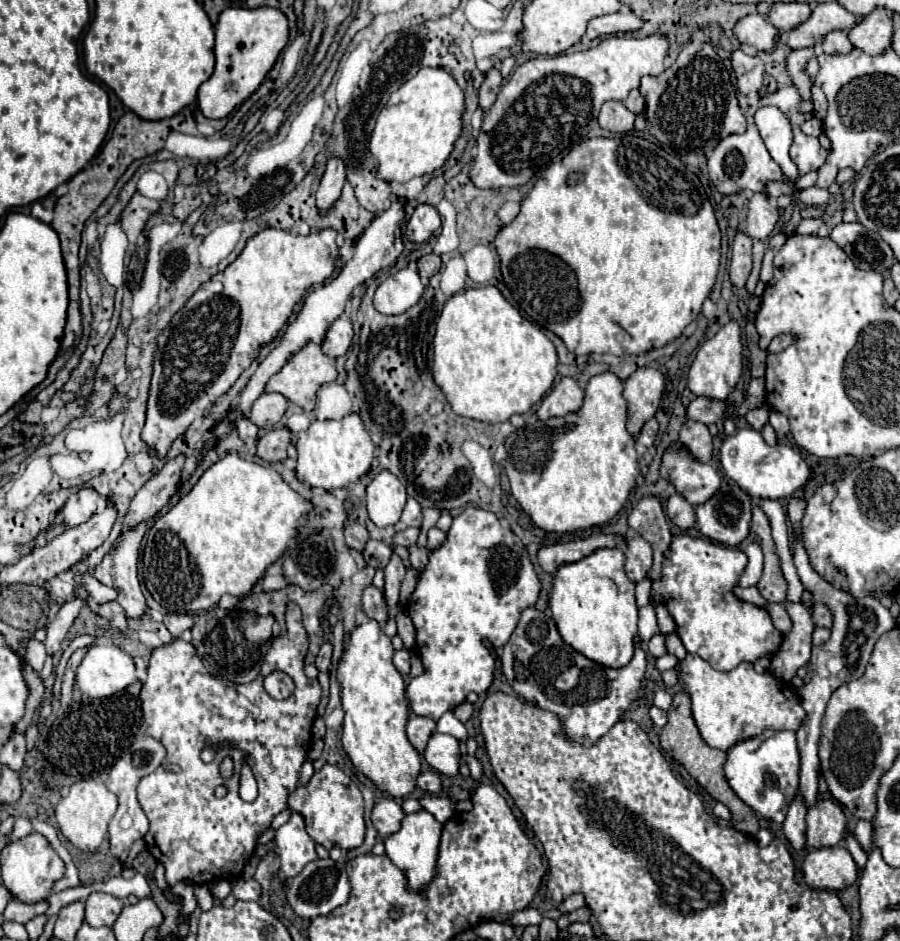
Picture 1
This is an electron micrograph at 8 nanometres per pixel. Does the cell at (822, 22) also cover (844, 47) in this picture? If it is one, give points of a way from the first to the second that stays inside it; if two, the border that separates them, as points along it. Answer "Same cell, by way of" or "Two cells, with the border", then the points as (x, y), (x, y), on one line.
Two cells, with the border (818, 47), (819, 42), (822, 42), (823, 34), (829, 33), (831, 30), (845, 31)

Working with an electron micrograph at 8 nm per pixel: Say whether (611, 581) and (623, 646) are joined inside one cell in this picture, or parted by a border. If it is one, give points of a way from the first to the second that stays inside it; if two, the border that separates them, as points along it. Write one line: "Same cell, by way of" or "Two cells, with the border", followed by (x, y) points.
Same cell, by way of (604, 617)

